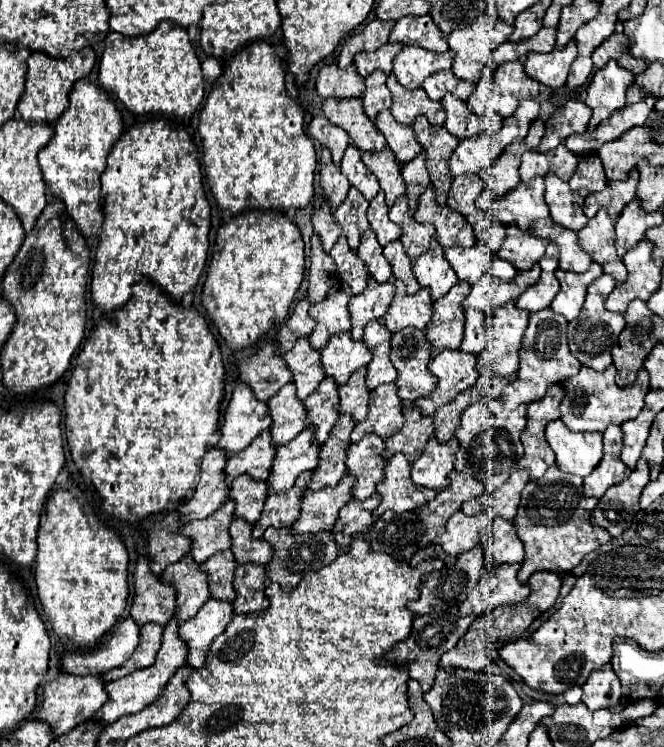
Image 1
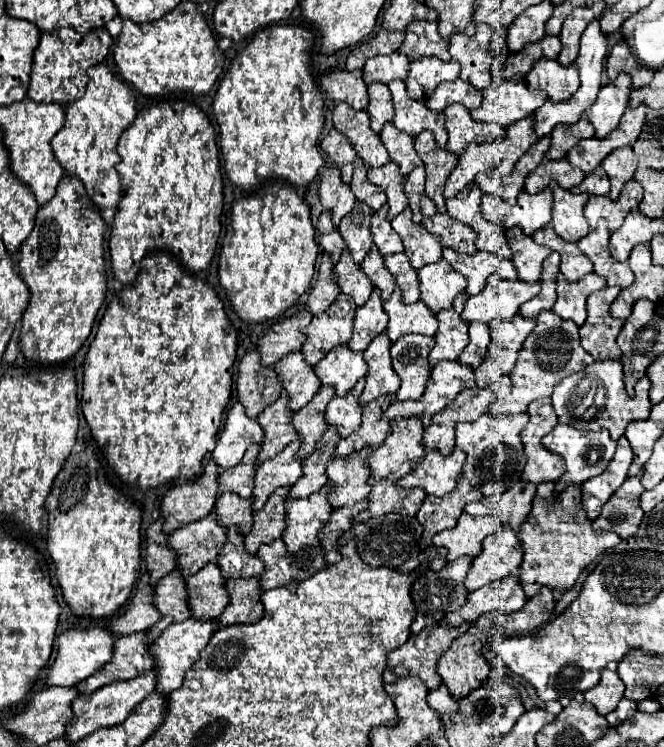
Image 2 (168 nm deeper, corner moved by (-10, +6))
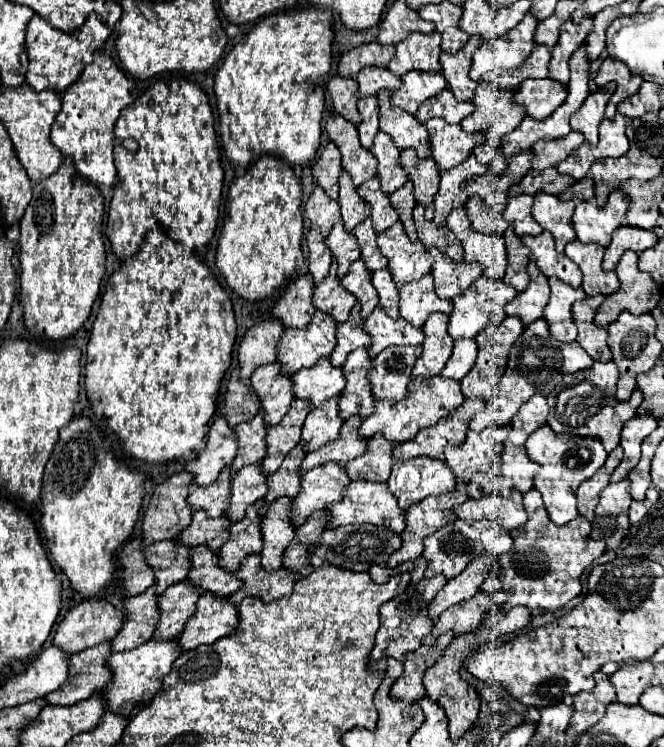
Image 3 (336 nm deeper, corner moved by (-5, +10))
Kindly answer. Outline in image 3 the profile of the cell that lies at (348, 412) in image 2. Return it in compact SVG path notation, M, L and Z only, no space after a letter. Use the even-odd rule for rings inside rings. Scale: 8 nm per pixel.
M334 396L326 400L322 406L312 408L302 426L302 444L306 452L312 452L326 442L334 440L342 428L342 418L338 416L340 398Z

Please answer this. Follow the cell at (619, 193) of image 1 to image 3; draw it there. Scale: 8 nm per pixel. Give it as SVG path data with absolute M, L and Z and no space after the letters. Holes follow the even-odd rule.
M614 190L608 196L604 208L594 202L578 202L574 212L574 232L580 242L596 242L600 246L608 246L612 240L612 232L624 224L630 200Z

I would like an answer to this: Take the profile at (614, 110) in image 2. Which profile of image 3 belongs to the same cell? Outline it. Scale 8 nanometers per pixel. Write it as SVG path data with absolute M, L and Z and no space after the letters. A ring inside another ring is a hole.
M600 88L586 98L586 102L578 112L570 116L570 128L574 132L582 132L588 144L598 142L598 124L604 120L604 108L608 100L610 100L610 90Z

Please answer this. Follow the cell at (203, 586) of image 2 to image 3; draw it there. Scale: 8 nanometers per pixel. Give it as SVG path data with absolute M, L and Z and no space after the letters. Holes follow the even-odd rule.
M188 580L170 586L158 598L160 620L152 638L178 638L186 620L194 614L198 598L200 598L198 588L192 586Z

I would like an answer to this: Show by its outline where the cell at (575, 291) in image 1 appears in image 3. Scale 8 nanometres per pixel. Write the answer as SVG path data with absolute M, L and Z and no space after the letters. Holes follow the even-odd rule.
M550 278L548 284L550 284L550 302L542 318L548 322L548 330L552 338L556 338L558 342L570 344L576 340L576 334L578 334L572 322L570 310L572 310L572 304L576 300L586 298L586 294L580 288L572 288L572 286L566 286L564 282L558 282L558 278Z

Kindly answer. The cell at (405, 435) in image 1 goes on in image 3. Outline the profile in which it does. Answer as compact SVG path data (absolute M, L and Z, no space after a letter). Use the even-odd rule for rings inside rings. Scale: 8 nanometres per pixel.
M374 434L368 440L366 452L344 464L344 472L350 480L370 480L370 482L386 482L392 470L392 448L396 444L382 438L382 434Z

